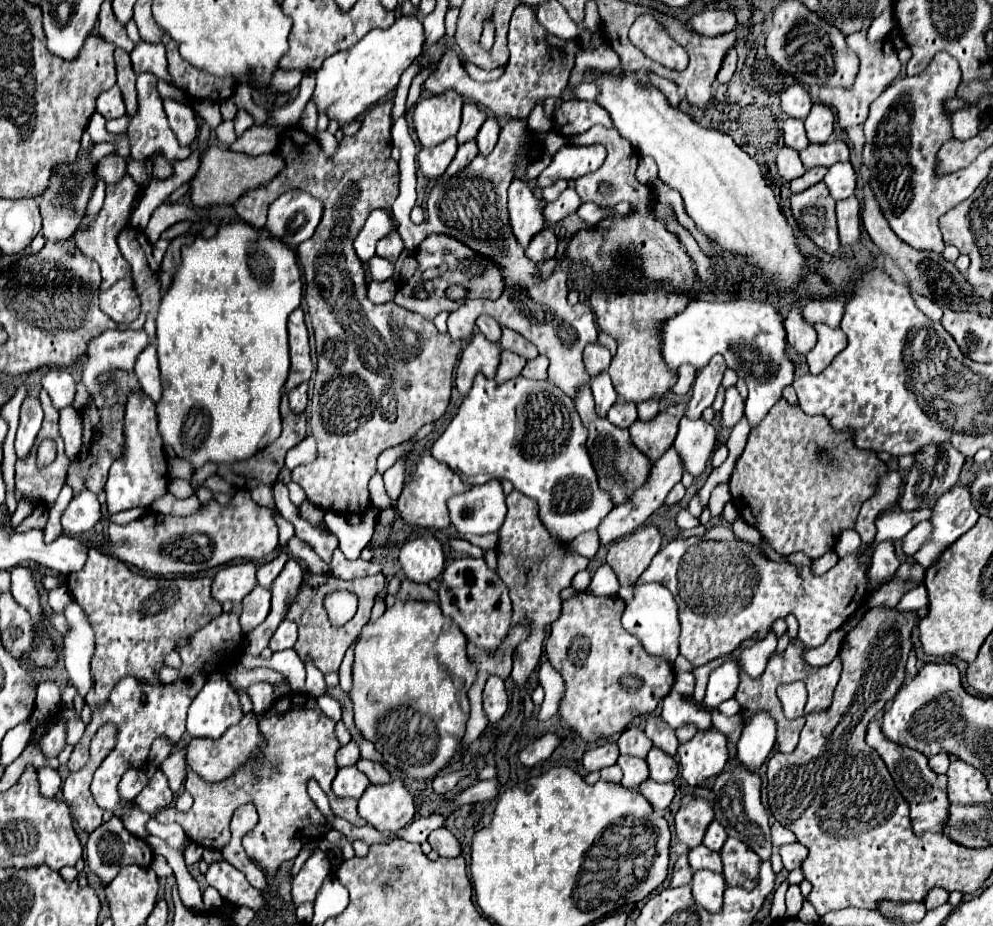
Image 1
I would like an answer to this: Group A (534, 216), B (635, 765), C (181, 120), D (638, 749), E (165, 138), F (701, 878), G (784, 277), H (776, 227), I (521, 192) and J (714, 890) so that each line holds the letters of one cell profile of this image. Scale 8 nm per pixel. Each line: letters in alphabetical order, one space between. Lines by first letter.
A I
B
C
D
E
F J
G H

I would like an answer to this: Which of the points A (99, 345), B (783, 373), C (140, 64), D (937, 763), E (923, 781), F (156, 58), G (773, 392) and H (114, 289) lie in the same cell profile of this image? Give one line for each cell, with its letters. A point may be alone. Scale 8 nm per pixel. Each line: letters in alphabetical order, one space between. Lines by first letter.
A
B G
C F
D
E
H

